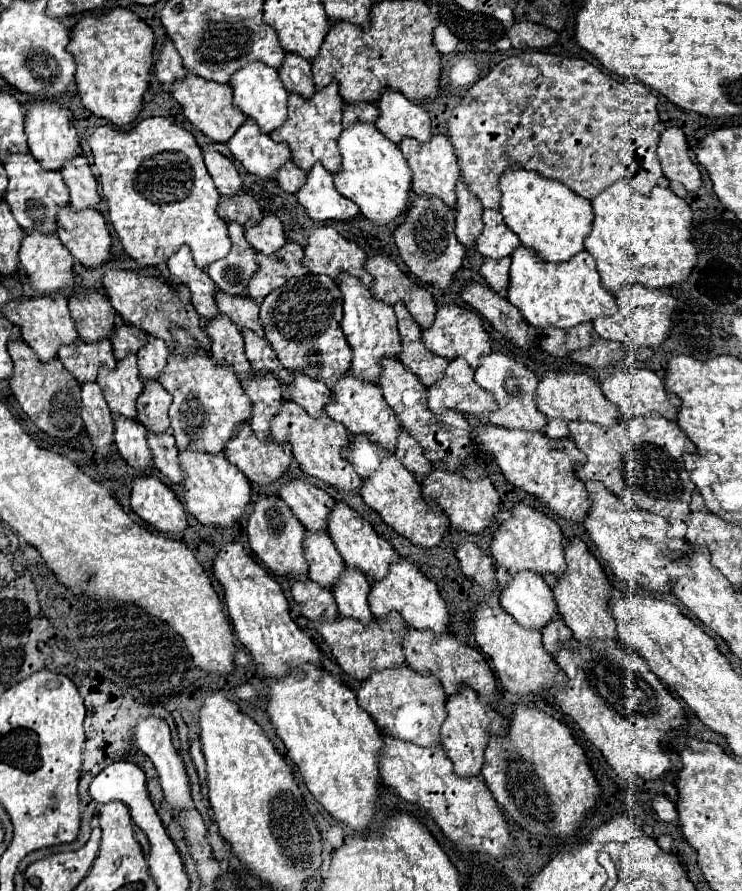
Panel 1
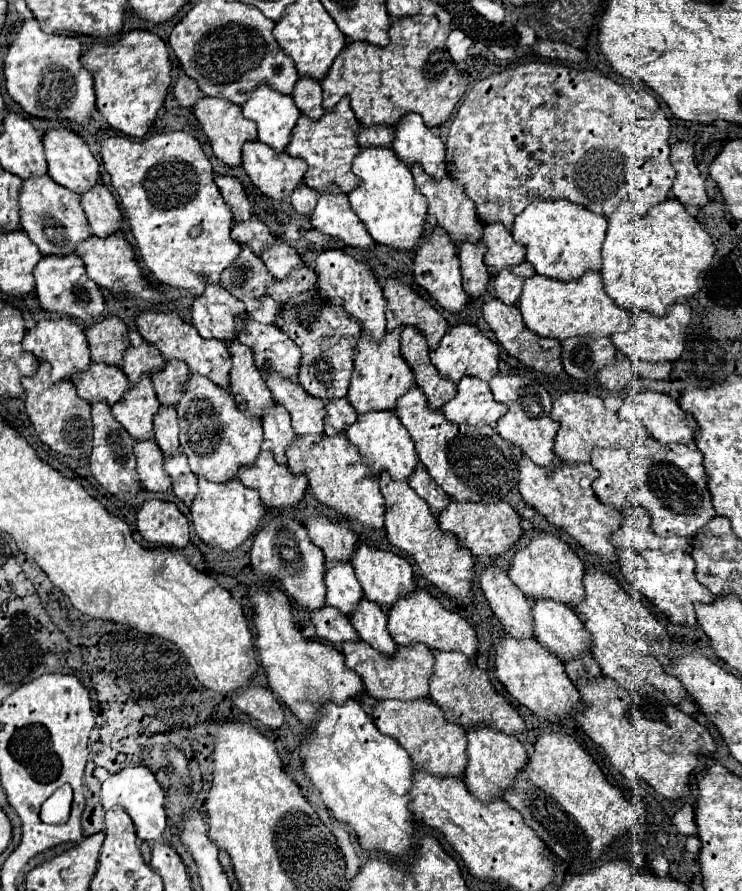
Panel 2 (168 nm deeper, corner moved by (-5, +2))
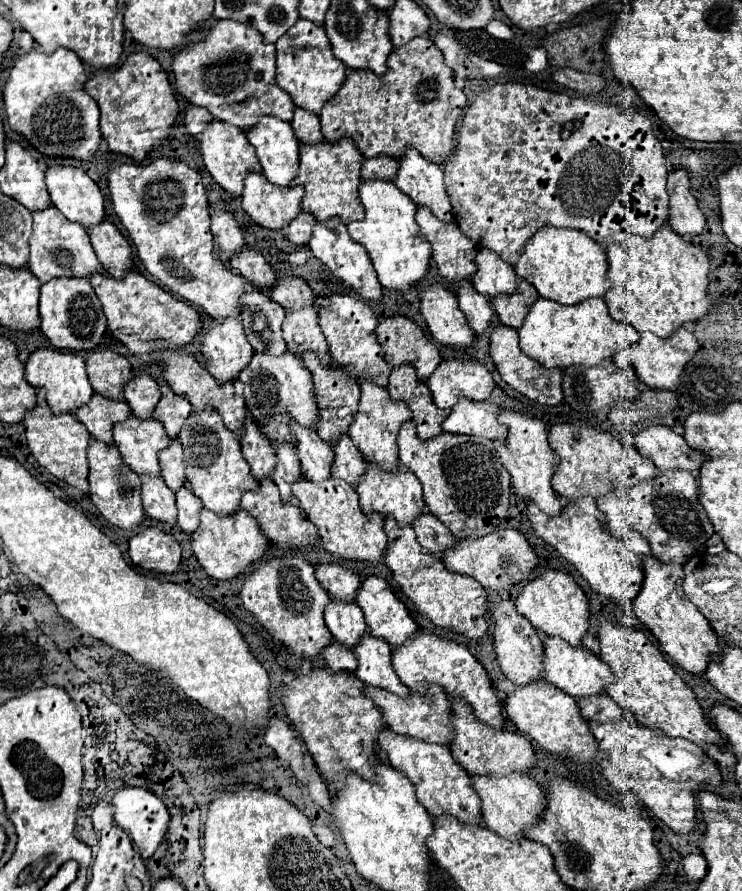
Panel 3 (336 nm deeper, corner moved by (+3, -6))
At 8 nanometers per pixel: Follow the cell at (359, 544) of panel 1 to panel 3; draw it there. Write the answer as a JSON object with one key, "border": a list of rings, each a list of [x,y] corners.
{"border":[[[370,576],[362,582],[356,604],[360,604],[366,616],[370,634],[384,638],[392,648],[400,648],[418,632],[418,626],[410,618],[406,606],[380,576]]]}

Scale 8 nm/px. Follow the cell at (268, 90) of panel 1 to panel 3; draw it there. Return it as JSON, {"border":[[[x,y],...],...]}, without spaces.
{"border":[[[262,116],[258,126],[248,130],[248,142],[256,148],[264,176],[276,186],[288,186],[298,176],[298,140],[288,122]]]}

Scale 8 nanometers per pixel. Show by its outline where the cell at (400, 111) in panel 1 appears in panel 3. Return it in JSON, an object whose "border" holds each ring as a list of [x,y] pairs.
{"border":[[[408,148],[400,158],[400,170],[394,184],[418,206],[426,206],[442,222],[454,222],[454,212],[444,186],[440,164],[424,160],[416,148]]]}

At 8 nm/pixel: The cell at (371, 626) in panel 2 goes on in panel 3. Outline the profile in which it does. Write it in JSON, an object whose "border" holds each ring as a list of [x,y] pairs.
{"border":[[[366,634],[354,648],[354,654],[358,658],[356,676],[366,686],[384,688],[402,698],[410,694],[410,690],[400,682],[400,678],[392,668],[392,650],[388,644],[384,644],[384,640]]]}

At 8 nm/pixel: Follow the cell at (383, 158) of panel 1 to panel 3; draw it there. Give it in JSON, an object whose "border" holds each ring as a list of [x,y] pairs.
{"border":[[[366,180],[360,184],[360,200],[364,206],[364,220],[350,222],[348,232],[354,242],[362,244],[374,264],[378,282],[388,290],[406,292],[414,288],[428,272],[432,248],[426,240],[418,238],[418,224],[414,220],[416,204],[402,194],[392,182]]]}

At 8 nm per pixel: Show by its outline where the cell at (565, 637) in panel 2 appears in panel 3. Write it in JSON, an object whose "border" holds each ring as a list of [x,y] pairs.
{"border":[[[556,636],[544,640],[544,668],[546,668],[544,680],[574,698],[590,698],[598,694],[606,694],[608,684],[612,684],[612,672],[606,662],[602,662],[590,650],[574,648]]]}

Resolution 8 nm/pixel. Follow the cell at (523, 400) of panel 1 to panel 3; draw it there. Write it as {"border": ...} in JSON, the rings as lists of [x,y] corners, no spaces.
{"border":[[[504,410],[500,414],[500,422],[508,426],[508,436],[506,436],[504,444],[494,442],[494,448],[496,448],[500,462],[512,476],[512,490],[522,498],[522,502],[534,502],[546,514],[560,514],[560,510],[564,506],[558,500],[556,492],[552,490],[552,484],[550,484],[552,476],[554,476],[556,456],[548,444],[546,426],[540,420],[534,420],[526,414],[518,414],[514,410]]]}

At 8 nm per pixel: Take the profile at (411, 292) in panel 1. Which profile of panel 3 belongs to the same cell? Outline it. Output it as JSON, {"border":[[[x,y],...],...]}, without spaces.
{"border":[[[384,318],[376,328],[376,336],[384,348],[384,360],[390,366],[412,364],[420,382],[426,382],[442,362],[436,344],[408,318]]]}

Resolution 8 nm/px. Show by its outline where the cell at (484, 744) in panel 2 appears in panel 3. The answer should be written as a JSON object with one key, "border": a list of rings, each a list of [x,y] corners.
{"border":[[[514,772],[510,776],[470,776],[474,790],[482,798],[482,814],[486,826],[500,834],[506,840],[520,840],[524,838],[524,830],[538,824],[544,812],[544,792],[540,790],[538,782],[530,776],[524,776],[520,772]]]}

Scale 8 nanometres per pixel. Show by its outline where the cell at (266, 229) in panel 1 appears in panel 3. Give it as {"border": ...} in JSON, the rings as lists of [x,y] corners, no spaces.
{"border":[[[288,276],[278,278],[276,286],[272,288],[270,298],[274,302],[278,302],[280,306],[284,306],[284,310],[296,310],[296,308],[304,308],[304,306],[314,306],[316,310],[320,308],[316,304],[316,294],[300,278],[288,278]]]}

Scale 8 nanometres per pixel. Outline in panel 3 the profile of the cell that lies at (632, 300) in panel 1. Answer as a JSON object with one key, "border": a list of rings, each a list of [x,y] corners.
{"border":[[[678,328],[676,334],[672,334],[666,340],[660,340],[654,334],[642,334],[636,344],[628,346],[628,350],[622,350],[620,354],[613,356],[613,361],[620,369],[625,369],[627,363],[632,364],[640,382],[644,382],[648,388],[674,392],[680,386],[680,374],[682,374],[684,366],[696,356],[696,352],[698,352],[698,342],[696,342],[694,334],[686,328]]]}

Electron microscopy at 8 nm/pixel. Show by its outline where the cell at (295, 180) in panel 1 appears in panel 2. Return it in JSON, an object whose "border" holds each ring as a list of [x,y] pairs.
{"border":[[[300,182],[300,188],[296,188],[296,192],[292,192],[290,196],[292,206],[304,216],[310,216],[310,212],[316,206],[316,200],[318,200],[318,192],[314,188],[308,188],[304,182]]]}

